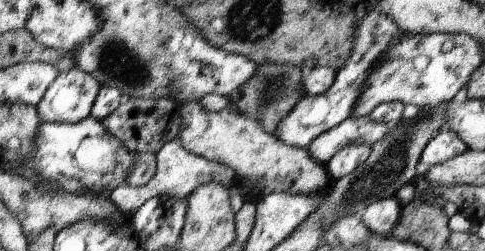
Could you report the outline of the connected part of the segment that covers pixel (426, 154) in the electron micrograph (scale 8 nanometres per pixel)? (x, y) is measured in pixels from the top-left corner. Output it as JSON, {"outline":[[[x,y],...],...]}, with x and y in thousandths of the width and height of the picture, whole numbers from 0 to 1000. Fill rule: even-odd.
{"outline":[[[930,518],[909,522],[876,582],[876,598],[866,614],[866,641],[880,661],[901,661],[936,622],[955,614],[963,594],[965,582],[944,534]]]}

